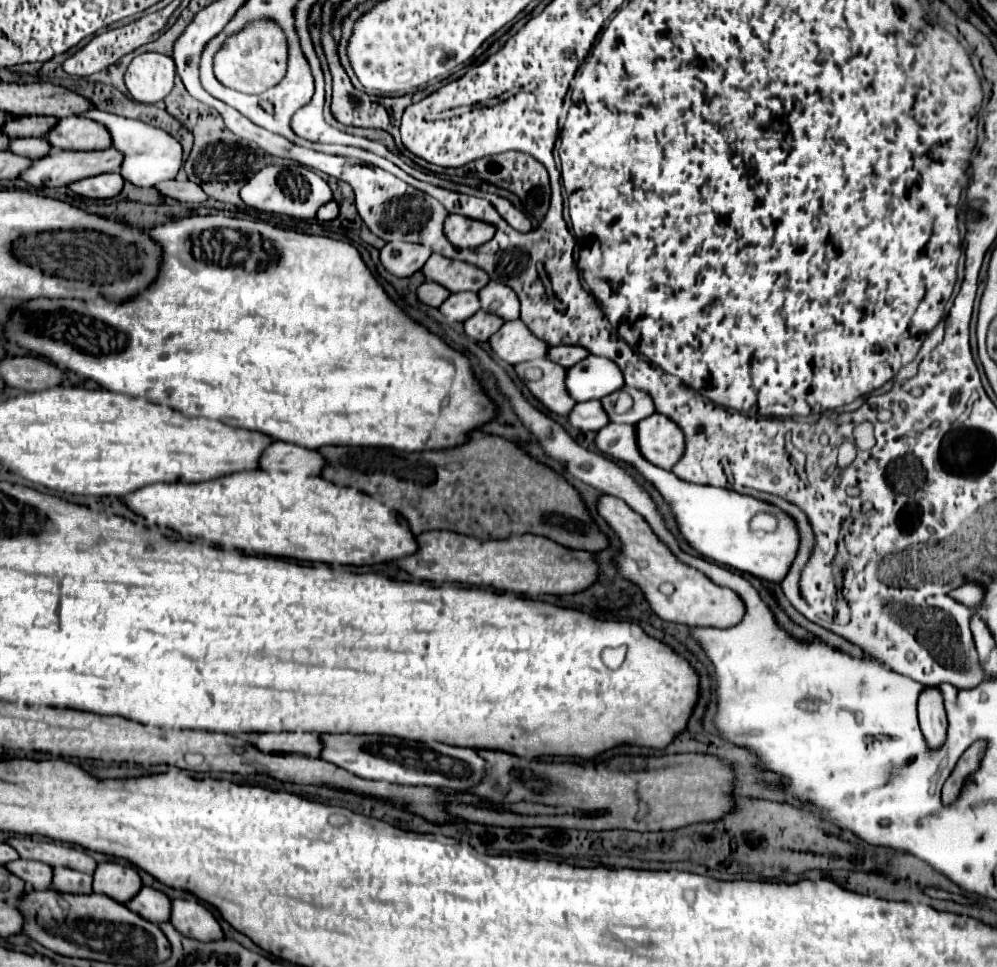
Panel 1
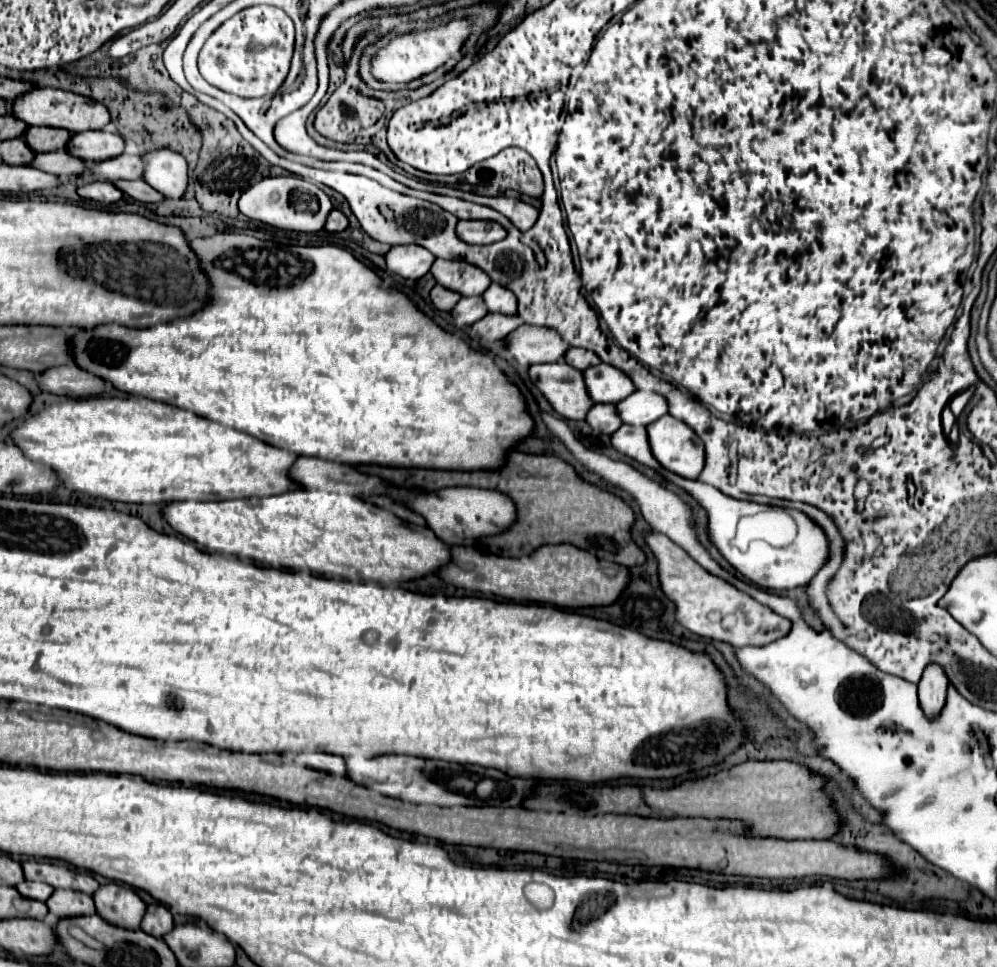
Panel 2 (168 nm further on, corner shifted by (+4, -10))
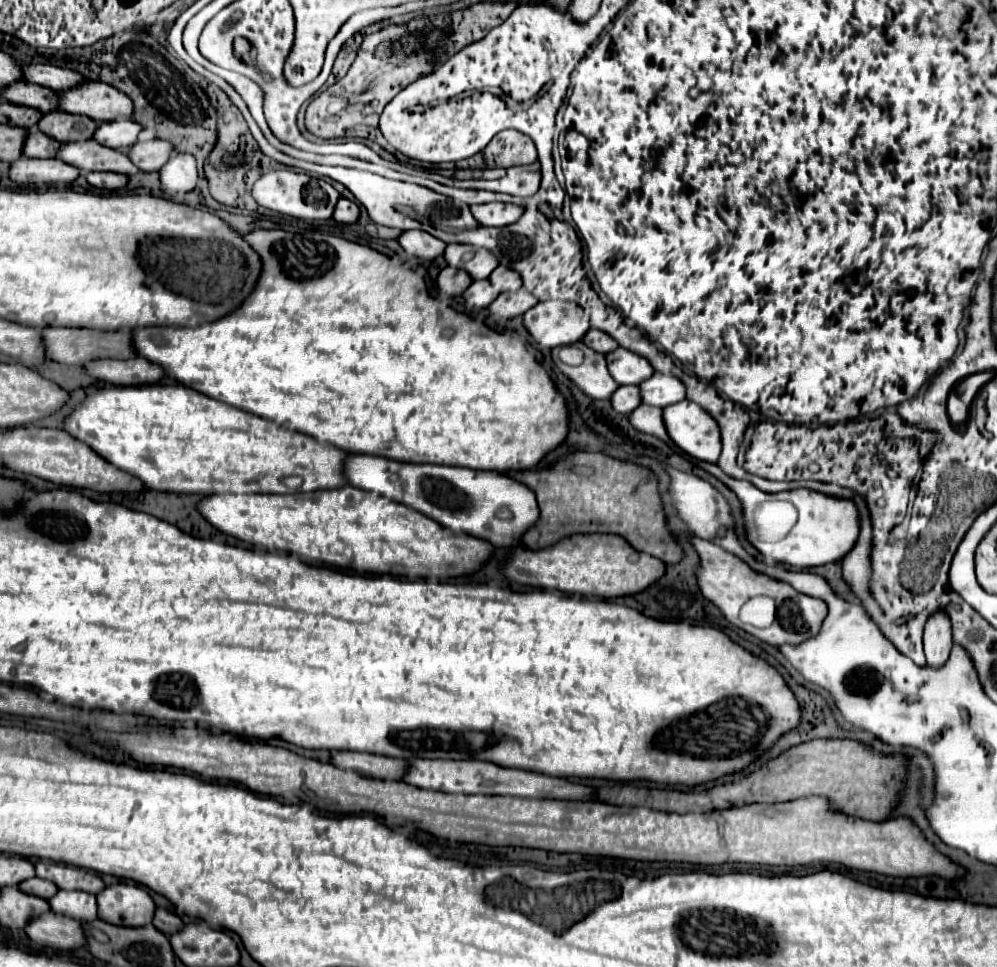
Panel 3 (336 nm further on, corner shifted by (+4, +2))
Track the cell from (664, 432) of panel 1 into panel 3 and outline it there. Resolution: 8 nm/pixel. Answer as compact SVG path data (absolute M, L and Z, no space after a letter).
M684 399L664 407L662 417L676 447L698 461L716 463L720 455L720 431L700 405Z

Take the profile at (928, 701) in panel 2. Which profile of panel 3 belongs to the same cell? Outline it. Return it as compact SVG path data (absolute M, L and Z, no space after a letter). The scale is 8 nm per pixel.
M938 613L930 617L930 623L926 623L924 631L924 655L926 655L926 667L940 669L952 649L952 633L950 633L950 619L946 615Z

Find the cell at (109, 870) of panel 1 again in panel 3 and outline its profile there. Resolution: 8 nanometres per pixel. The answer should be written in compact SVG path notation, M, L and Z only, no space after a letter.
M114 883L98 893L98 917L114 925L148 925L154 909L152 897L132 883Z

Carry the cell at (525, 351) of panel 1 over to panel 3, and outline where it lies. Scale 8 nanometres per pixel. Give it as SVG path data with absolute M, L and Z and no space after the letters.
M544 301L524 313L524 327L538 347L574 345L590 329L586 313L566 301Z

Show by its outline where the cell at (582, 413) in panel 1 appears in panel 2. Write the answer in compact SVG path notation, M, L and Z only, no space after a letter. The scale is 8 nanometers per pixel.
M598 403L594 405L590 411L588 411L588 423L594 431L598 433L606 433L606 435L612 435L620 425L622 425L622 419L618 419L618 411L616 411L616 405L612 403Z

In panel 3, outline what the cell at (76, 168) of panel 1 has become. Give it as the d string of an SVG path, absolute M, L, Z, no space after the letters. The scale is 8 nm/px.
M152 139L152 141L144 141L144 143L134 143L132 147L126 149L128 159L140 167L140 171L158 171L158 167L162 167L162 163L166 163L166 159L170 157L172 147L170 143L162 143L160 139Z

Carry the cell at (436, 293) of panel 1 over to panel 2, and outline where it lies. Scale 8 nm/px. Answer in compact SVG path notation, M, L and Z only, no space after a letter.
M436 285L432 289L432 293L430 293L430 299L432 299L434 307L440 309L440 311L452 311L454 305L460 301L460 297L462 295L458 295L456 291L450 291L450 289L442 287L442 285Z

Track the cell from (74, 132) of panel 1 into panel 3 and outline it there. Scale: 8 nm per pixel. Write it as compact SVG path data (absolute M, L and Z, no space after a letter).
M126 119L126 121L106 121L100 123L92 135L94 141L98 141L104 147L110 149L128 149L130 145L136 143L138 131L142 131L142 127L138 127L138 123Z

